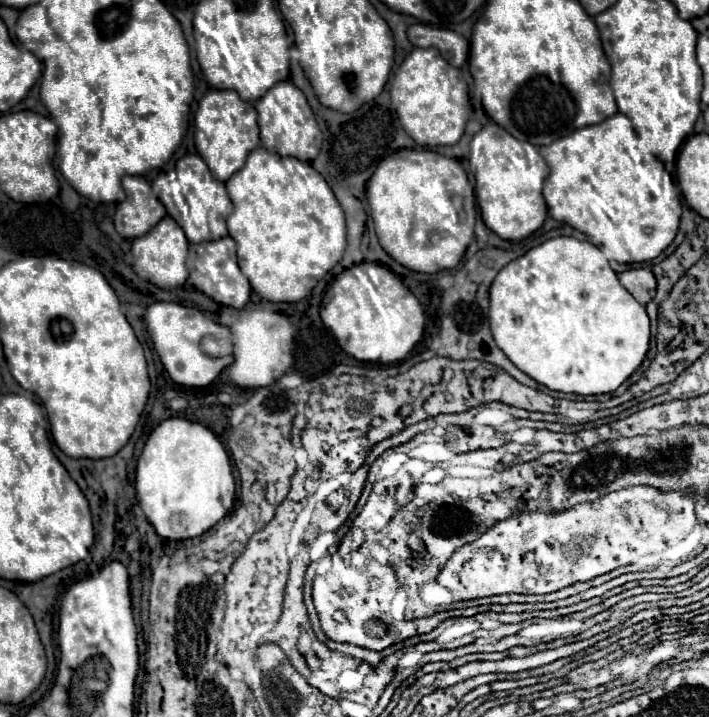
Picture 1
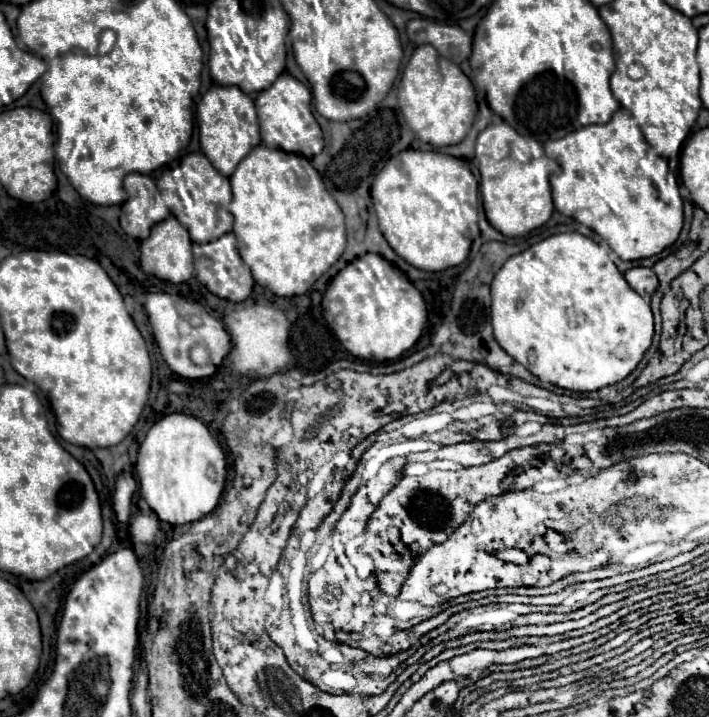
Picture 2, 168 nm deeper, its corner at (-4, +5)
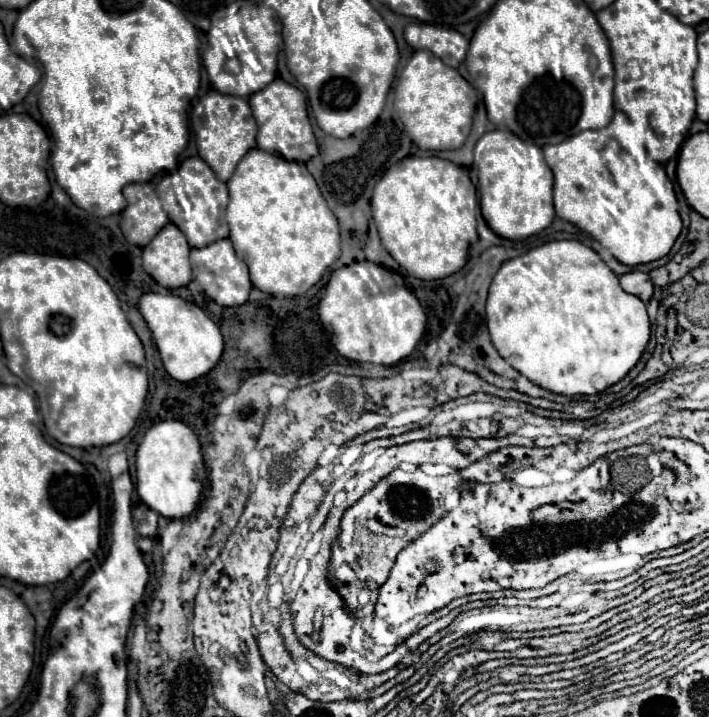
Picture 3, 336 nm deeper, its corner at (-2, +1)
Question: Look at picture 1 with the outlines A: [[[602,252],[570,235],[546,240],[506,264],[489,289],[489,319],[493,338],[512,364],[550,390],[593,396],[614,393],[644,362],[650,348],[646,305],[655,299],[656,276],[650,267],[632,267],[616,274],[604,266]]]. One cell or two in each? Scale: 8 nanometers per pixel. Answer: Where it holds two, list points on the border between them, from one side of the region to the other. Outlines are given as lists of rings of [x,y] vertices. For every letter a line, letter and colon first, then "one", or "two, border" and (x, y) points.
A: two, border (619, 275), (619, 282), (644, 306)

